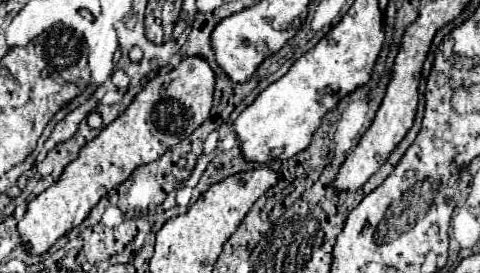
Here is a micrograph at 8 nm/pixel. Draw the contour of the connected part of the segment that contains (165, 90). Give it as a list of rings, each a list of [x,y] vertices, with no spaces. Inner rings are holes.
[[[188,57],[188,59],[180,61],[180,65],[176,69],[172,69],[170,73],[158,73],[134,97],[130,107],[116,121],[112,121],[108,127],[104,127],[96,139],[92,139],[90,143],[86,143],[82,147],[78,159],[74,159],[64,169],[60,181],[30,201],[24,219],[18,223],[18,233],[22,237],[26,251],[30,255],[46,253],[62,235],[66,235],[68,231],[78,227],[90,215],[94,205],[104,195],[108,195],[114,187],[124,183],[136,167],[160,159],[172,145],[178,145],[186,135],[190,135],[194,129],[198,129],[210,117],[210,109],[212,109],[212,101],[214,101],[214,85],[216,85],[216,75],[214,75],[212,67],[208,65],[208,61],[200,59],[200,57]]]

